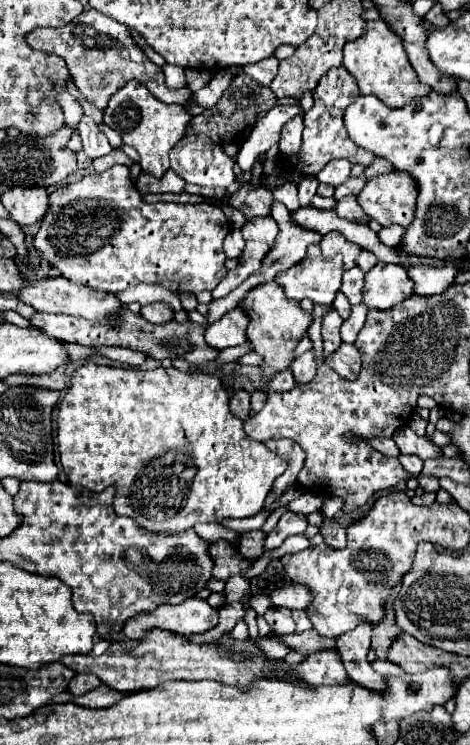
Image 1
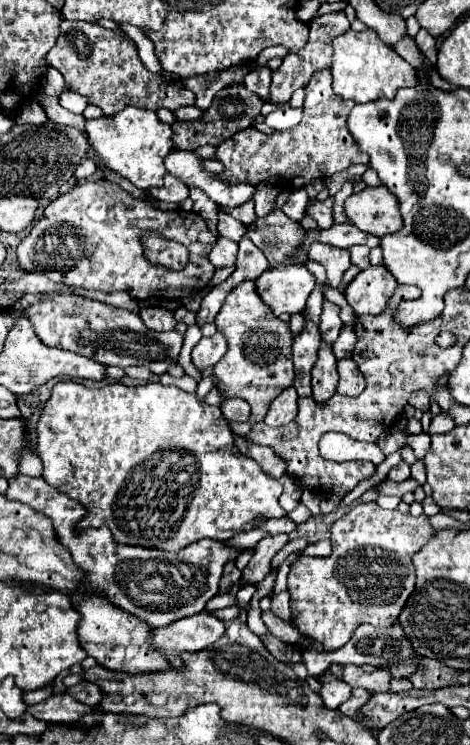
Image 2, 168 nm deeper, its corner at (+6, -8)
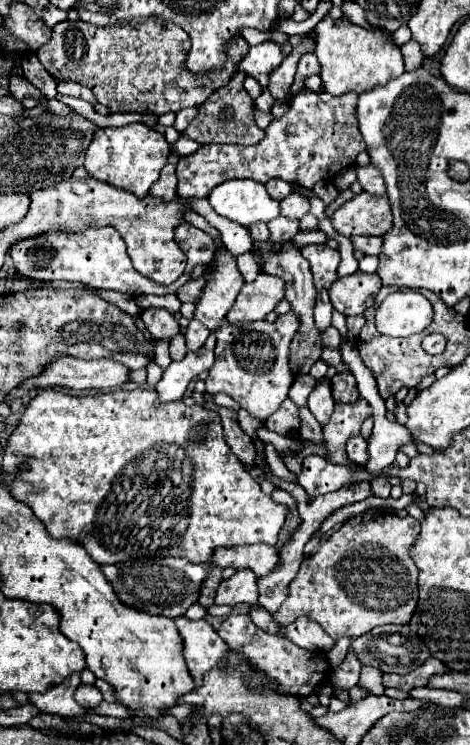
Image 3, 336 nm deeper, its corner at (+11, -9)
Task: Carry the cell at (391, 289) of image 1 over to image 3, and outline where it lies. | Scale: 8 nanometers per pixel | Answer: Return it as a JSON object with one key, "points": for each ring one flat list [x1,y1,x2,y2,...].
{"points":[[357,270,351,276,337,278,331,288,331,304,337,312,345,316,357,316,363,314,369,306,373,306,373,300,377,292,381,290,381,278,377,274,365,274]]}

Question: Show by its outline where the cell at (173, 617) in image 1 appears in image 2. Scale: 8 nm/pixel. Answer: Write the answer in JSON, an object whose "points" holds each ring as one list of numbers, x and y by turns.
{"points":[[196,613,194,617,178,619,168,627,152,631,152,645,158,653,162,653,170,665,182,667,180,653,182,651,200,651,210,643,222,637,226,631,224,623,216,619,212,613]]}

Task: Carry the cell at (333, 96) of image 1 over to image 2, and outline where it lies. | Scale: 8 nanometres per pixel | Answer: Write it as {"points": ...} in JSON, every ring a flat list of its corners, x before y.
{"points":[[330,69,314,73,310,83,306,85,304,117,294,129,264,135,256,127,250,127,216,147,216,157,226,167,226,171,220,173,220,179,228,183,250,183,250,185,264,181,272,183,276,189,294,191,306,187,312,179,330,177,350,165,356,163,368,165,366,153,358,149,356,141,352,139,346,127,348,113,354,105,356,105,354,101,344,101,334,93]]}

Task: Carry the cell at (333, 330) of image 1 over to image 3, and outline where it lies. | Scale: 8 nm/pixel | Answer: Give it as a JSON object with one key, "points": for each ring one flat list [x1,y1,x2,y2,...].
{"points":[[319,380,315,390,309,396,309,410,315,414,317,422,325,426,333,414,333,398,331,398,331,386,327,380]]}

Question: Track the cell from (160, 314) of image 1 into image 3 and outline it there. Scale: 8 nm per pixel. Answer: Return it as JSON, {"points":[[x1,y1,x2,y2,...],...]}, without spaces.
{"points":[[147,308,141,314,145,328,149,330,149,334,153,338,161,338,161,340,171,340,173,336,179,334,179,324,173,318,173,314,169,314,165,308]]}

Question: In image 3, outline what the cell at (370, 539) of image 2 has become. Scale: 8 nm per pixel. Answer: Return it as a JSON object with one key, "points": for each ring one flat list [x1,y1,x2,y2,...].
{"points":[[367,510,359,516,349,518,341,524,319,548,315,554,307,556,301,562,297,576,289,586,289,596,281,604,277,614,271,614,279,626,293,624,299,616,315,620,331,638,339,640,341,636,357,638,383,624,407,624,417,608,419,590,417,590,417,566,409,556,409,546,419,534,419,520,405,516,397,518,395,514,383,510]]}

